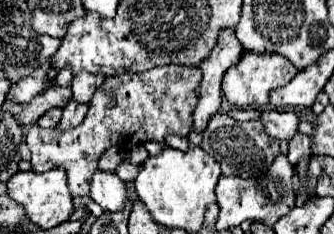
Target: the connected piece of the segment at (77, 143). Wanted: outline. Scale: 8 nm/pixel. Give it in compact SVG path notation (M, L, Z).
M166 65L144 73L122 73L106 77L96 89L84 121L68 131L42 129L32 125L26 135L26 145L32 153L32 171L44 173L52 167L64 167L72 197L88 195L92 171L98 169L98 159L108 147L130 151L148 141L164 143L168 135L186 137L192 129L192 111L196 107L196 89L202 79L200 67Z

